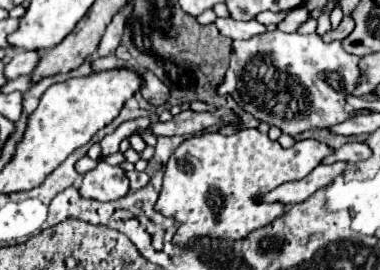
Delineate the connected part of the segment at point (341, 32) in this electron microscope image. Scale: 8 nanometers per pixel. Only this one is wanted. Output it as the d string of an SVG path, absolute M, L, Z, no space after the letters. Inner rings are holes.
M345 17L337 29L331 29L329 33L323 35L323 41L325 41L325 43L331 43L331 41L335 41L335 39L343 41L343 39L353 31L353 27L355 27L353 19L351 19L351 17Z

